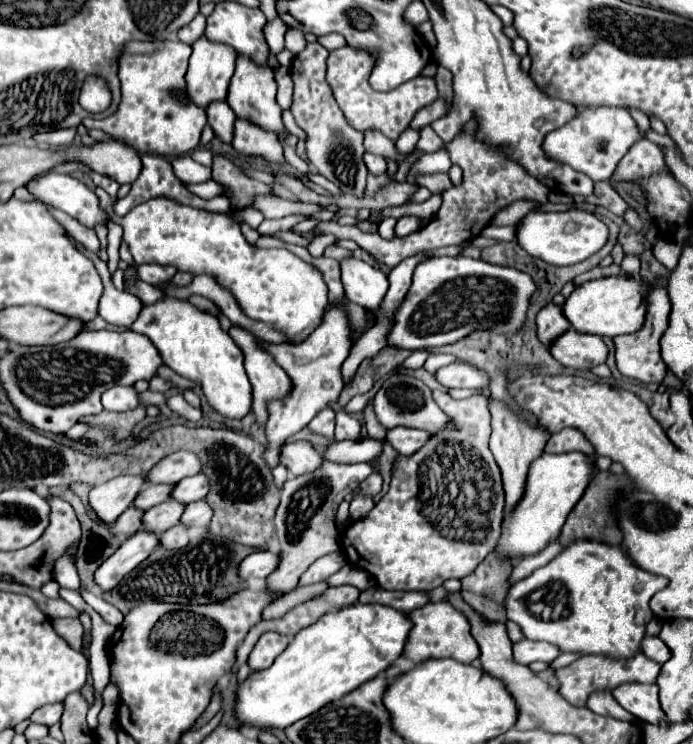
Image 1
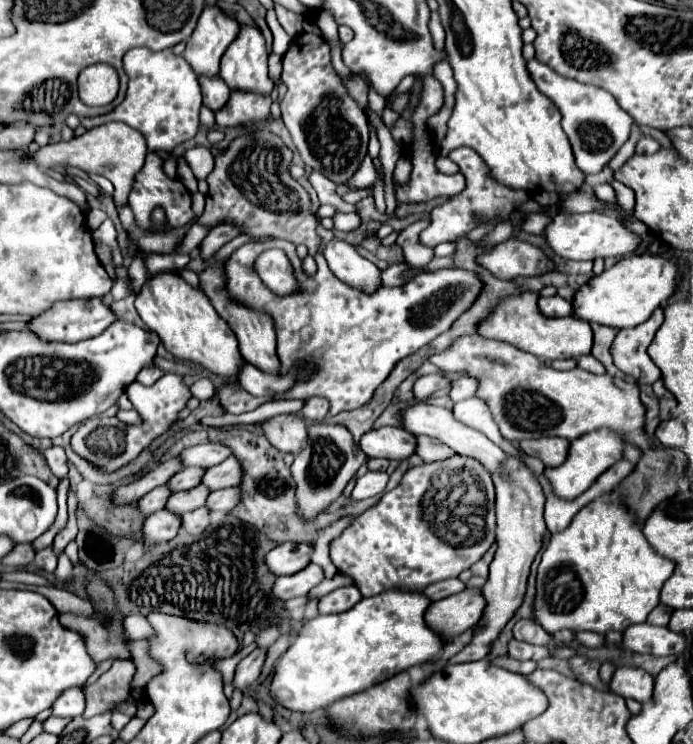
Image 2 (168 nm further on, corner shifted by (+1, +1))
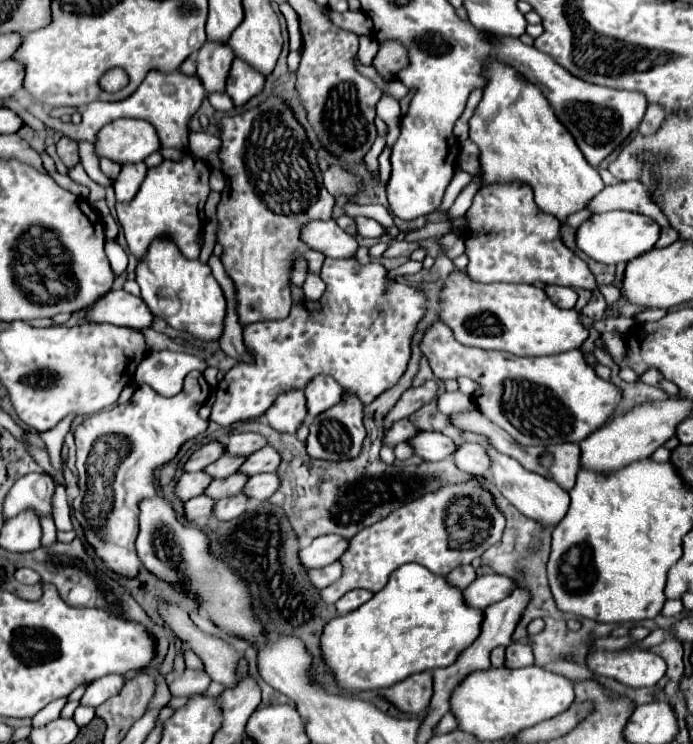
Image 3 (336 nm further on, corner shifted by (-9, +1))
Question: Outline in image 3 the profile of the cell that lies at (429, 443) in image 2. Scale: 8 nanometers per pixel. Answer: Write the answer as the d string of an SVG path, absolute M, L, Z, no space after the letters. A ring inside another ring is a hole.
M478 443L460 445L458 451L454 453L454 463L462 471L468 471L468 473L474 473L474 475L486 475L490 471L490 465L492 465L490 455Z

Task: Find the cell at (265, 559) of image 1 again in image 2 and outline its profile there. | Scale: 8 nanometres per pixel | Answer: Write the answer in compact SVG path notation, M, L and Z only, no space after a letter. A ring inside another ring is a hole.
M280 543L266 555L264 563L276 577L292 575L310 563L310 555L312 547L308 543Z

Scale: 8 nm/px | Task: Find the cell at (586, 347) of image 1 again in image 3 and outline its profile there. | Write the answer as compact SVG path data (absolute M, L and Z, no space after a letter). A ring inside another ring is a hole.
M452 271L452 273L448 275L448 279L446 279L446 283L444 283L442 291L440 291L438 317L440 317L440 321L444 321L444 323L452 329L454 339L456 339L458 343L466 345L466 347L500 349L500 351L508 351L508 353L522 355L522 357L530 357L530 355L556 355L556 353L564 353L564 351L570 351L570 349L580 349L582 343L584 343L586 337L588 337L588 329L584 329L584 327L580 325L580 321L578 321L578 313L576 313L574 309L568 311L568 309L560 309L560 307L552 305L550 299L546 297L546 293L544 293L542 287L538 287L538 285L512 285L512 283L488 283L488 285L484 285L484 283L476 283L476 281L472 281L472 279L468 277L468 273L464 273L464 271Z

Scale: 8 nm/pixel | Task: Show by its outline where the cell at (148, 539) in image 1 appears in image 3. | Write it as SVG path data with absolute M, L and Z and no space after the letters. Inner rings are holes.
M198 495L190 501L186 501L186 517L188 521L198 521L198 519L206 519L212 515L212 509L214 509L214 499L208 497L208 495Z

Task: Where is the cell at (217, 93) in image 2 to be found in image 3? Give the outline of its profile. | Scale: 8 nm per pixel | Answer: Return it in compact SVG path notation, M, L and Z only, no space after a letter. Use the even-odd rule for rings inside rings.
M206 43L198 51L196 75L202 79L208 93L224 91L232 61L234 61L234 55L232 55L232 47L228 47L228 43Z

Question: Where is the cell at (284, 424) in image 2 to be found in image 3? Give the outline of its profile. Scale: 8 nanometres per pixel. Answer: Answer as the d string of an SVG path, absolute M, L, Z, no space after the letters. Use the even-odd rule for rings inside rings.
M296 389L296 391L286 391L284 395L278 395L276 403L272 403L272 407L266 411L266 419L276 431L296 433L296 429L306 419L304 391Z

